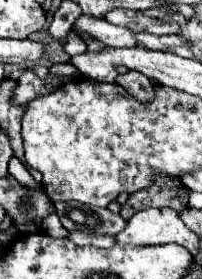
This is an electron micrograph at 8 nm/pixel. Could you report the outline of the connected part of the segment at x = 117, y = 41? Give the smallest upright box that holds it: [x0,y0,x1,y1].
[74,16,136,48]

